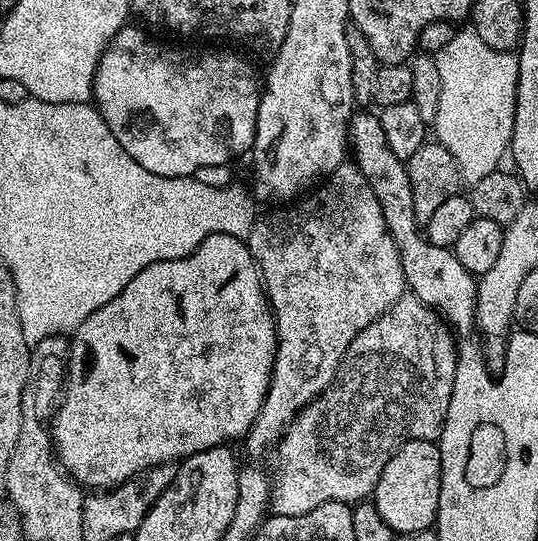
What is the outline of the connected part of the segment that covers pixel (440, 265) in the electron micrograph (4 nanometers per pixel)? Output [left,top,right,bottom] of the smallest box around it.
[349,113,474,335]

